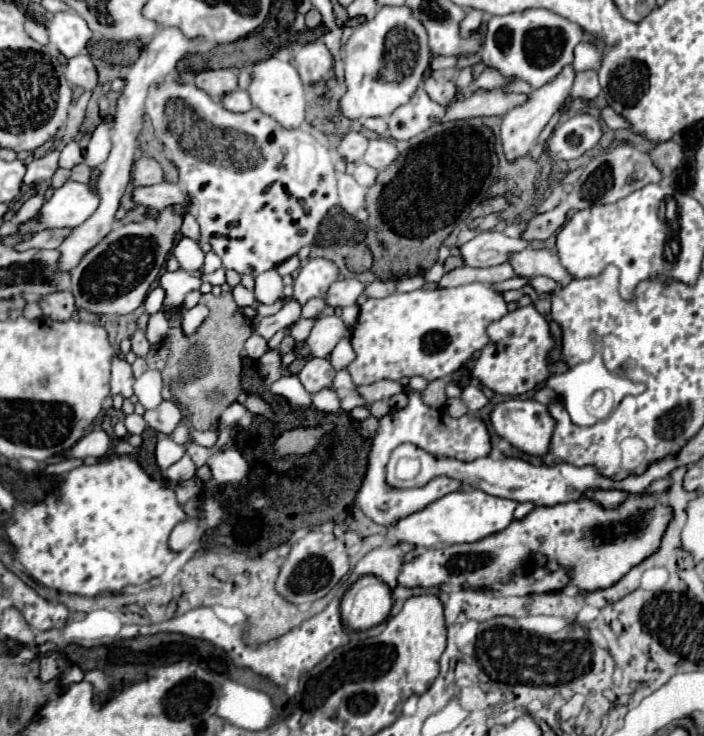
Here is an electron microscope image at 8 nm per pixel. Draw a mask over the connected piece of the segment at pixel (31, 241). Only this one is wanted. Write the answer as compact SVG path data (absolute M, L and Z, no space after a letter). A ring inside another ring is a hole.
M45 229L41 233L35 233L33 237L19 241L13 249L15 251L27 251L27 249L57 249L61 241L69 235L69 229Z

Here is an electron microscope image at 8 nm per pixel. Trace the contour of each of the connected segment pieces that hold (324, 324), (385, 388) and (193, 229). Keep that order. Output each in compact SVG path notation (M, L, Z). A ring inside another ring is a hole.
M339 315L323 317L313 325L311 335L307 337L307 345L315 357L327 357L343 335L345 335L345 327Z
M389 379L377 381L373 385L359 385L359 387L355 387L355 393L359 397L363 397L367 405L371 405L375 401L381 401L381 399L389 399L395 393L401 393L401 391L403 391L403 387L397 381L389 381Z
M193 215L185 217L185 221L183 221L183 227L181 227L181 235L183 235L183 237L189 237L189 239L193 239L195 243L199 243L199 241L201 241L201 231L199 231L199 225L195 223Z

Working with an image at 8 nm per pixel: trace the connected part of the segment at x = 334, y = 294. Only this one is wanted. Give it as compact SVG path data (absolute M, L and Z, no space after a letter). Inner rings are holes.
M339 279L327 289L323 299L333 309L347 307L347 305L353 305L357 299L361 299L363 289L365 289L365 285L359 283L357 279Z

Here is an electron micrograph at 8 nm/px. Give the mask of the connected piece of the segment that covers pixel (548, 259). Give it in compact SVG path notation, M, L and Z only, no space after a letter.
M523 249L509 255L509 265L517 275L525 277L537 277L547 275L555 279L559 285L567 285L573 277L567 273L567 269L559 263L559 259L549 249Z

